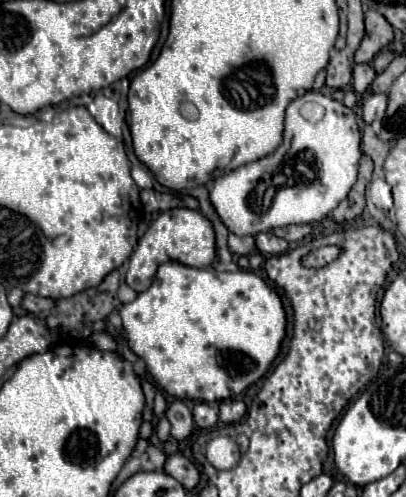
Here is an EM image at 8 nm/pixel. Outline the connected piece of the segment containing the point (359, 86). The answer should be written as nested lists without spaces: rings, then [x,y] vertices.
[[[368,64],[354,66],[354,72],[352,72],[352,86],[354,86],[354,90],[364,94],[370,88],[374,76],[376,76],[376,72],[374,72],[372,66],[368,66]]]

